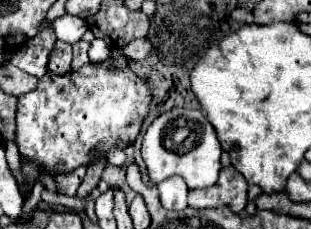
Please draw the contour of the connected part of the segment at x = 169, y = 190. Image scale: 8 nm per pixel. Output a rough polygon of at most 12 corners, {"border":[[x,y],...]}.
{"border":[[182,177],[158,183],[166,209],[188,207],[188,187]]}

